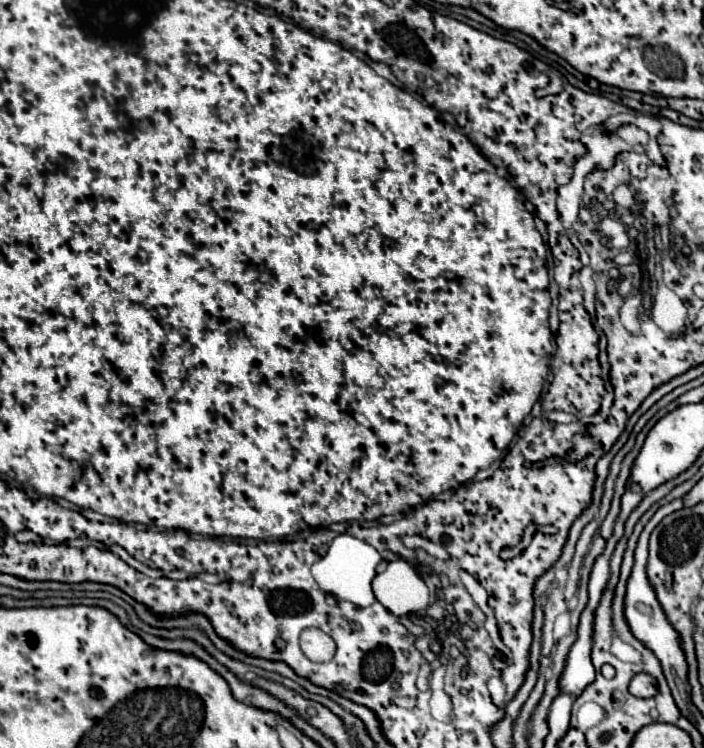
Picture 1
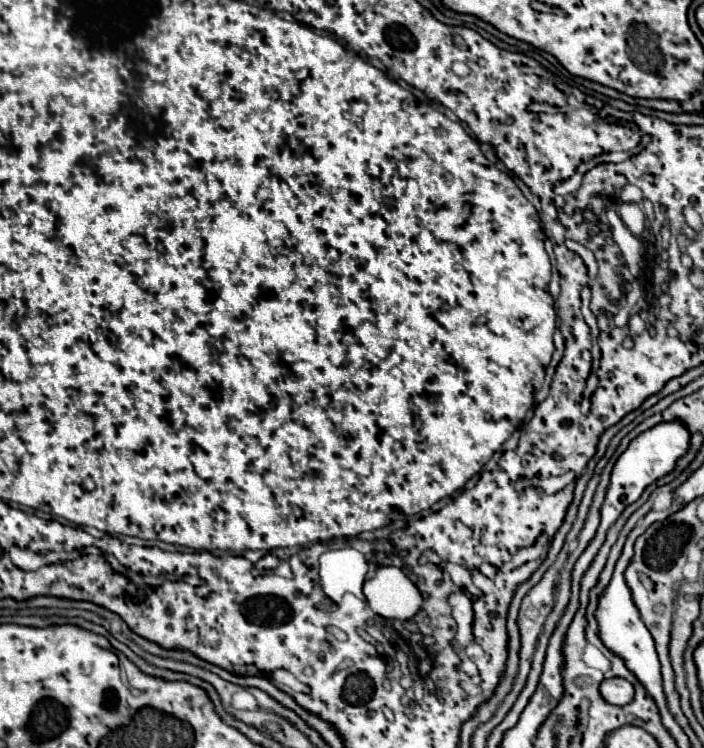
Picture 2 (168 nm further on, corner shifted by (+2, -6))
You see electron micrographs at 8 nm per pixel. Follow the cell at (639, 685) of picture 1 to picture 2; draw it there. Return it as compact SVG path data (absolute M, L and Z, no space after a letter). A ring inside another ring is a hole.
M608 678L600 684L600 696L604 702L614 706L624 706L634 698L634 688L624 678Z

